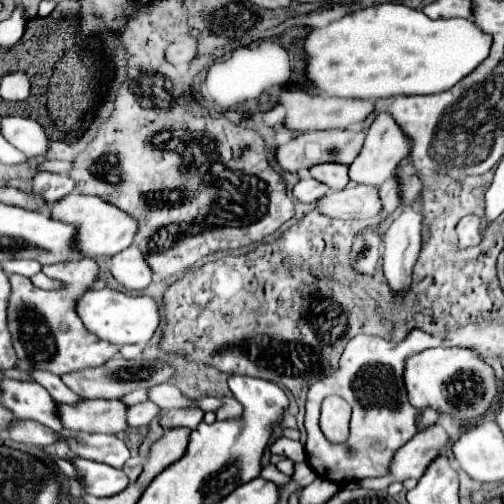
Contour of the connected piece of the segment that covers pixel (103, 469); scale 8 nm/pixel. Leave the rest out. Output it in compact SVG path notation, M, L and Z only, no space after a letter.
M74 459L72 461L78 475L80 475L80 485L88 495L94 497L112 497L120 493L122 489L128 487L128 477L122 469L114 469L96 461L88 459Z

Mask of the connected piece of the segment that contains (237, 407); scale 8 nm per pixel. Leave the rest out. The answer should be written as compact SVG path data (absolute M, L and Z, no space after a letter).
M224 397L222 401L224 401L224 405L216 411L216 419L218 419L218 421L240 419L240 415L242 415L242 405L240 405L236 399L232 399L232 397Z

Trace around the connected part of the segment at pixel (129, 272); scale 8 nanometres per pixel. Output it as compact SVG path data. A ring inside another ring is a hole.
M128 247L110 259L110 273L126 291L138 291L150 285L152 271L144 263L138 247Z

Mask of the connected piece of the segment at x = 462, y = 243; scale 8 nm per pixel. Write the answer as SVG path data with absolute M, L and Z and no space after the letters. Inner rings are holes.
M466 215L458 221L456 225L456 233L458 233L458 247L466 249L470 245L480 243L480 217L476 215Z

